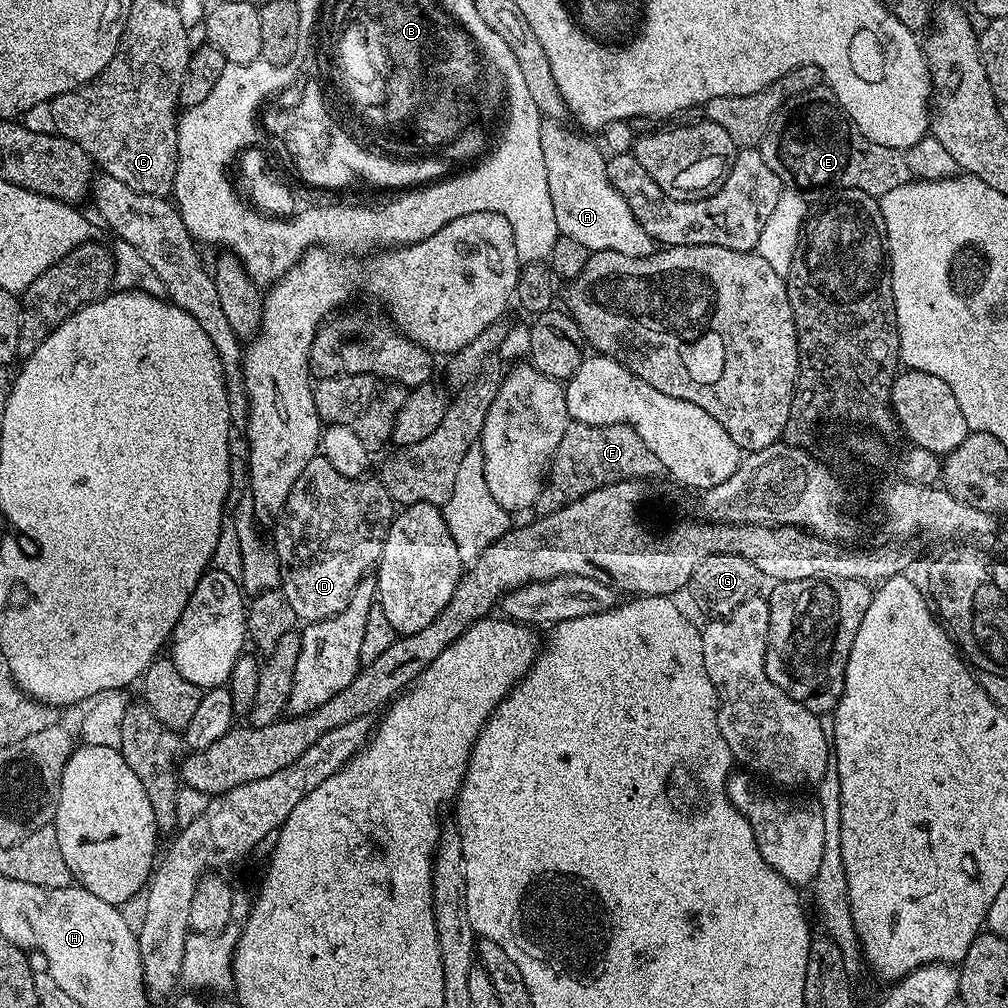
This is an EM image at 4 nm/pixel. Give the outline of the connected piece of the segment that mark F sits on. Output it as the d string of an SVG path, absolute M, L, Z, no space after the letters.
M570 422L566 426L566 434L562 434L562 442L558 442L552 467L534 508L540 514L557 512L559 508L565 508L570 502L604 484L613 484L619 480L647 481L663 472L662 462L658 462L654 450L650 450L650 446L646 446L646 442L638 438L638 434L629 424L590 426Z

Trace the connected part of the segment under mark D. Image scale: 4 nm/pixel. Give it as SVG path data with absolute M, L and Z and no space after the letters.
M323 454L306 462L306 470L298 474L298 482L294 482L290 498L286 498L286 506L274 525L274 551L281 570L280 588L297 621L313 624L346 610L358 582L379 565L382 546L392 525L394 501L381 480L368 479L338 474Z

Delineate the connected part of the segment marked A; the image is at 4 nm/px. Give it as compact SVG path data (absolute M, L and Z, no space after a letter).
M545 119L542 126L542 158L546 158L546 182L550 186L550 202L554 202L554 222L558 222L558 230L562 236L566 238L574 238L574 242L582 242L582 246L588 248L589 253L601 252L602 250L614 250L621 252L627 256L648 256L654 251L654 241L650 238L650 234L646 234L646 230L642 230L642 226L634 218L634 214L630 210L630 206L626 204L626 198L622 198L622 194L618 192L610 182L608 177L608 162L605 153L600 153L600 148L592 140L583 140L576 133L571 132L565 125L558 120Z

